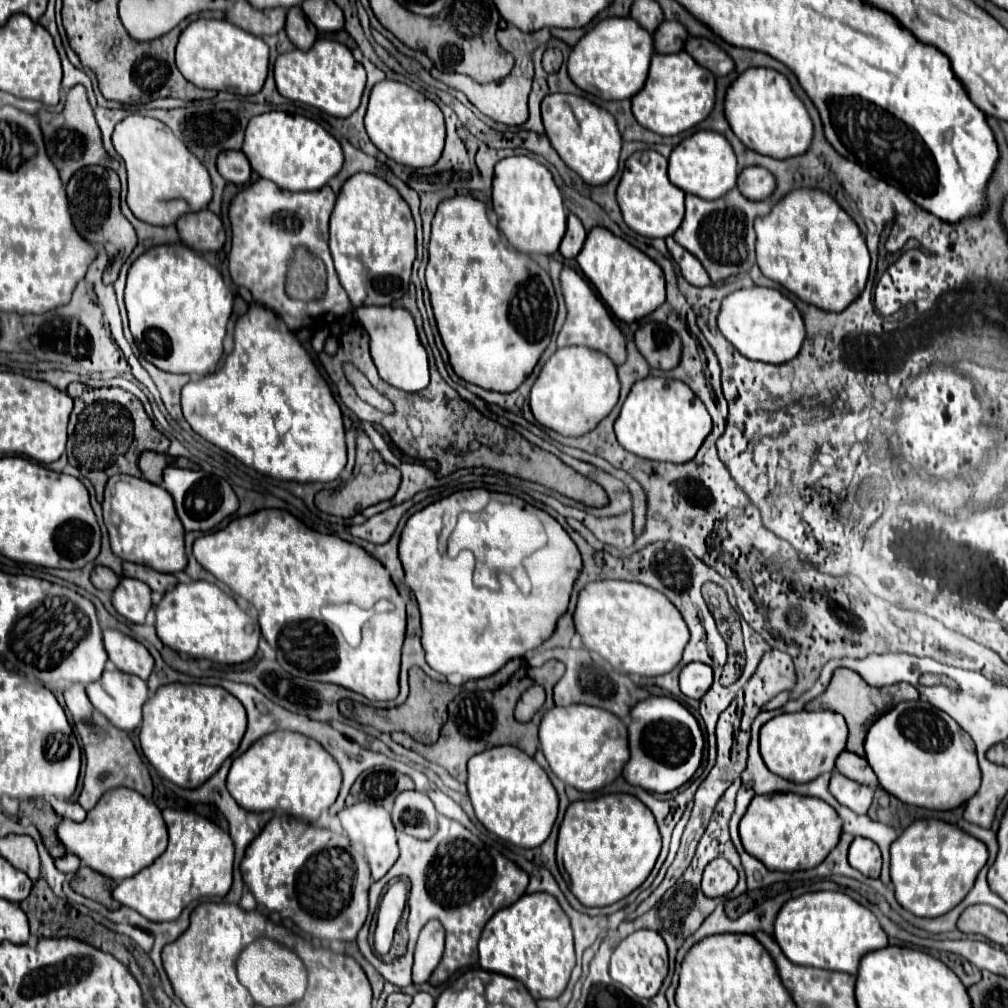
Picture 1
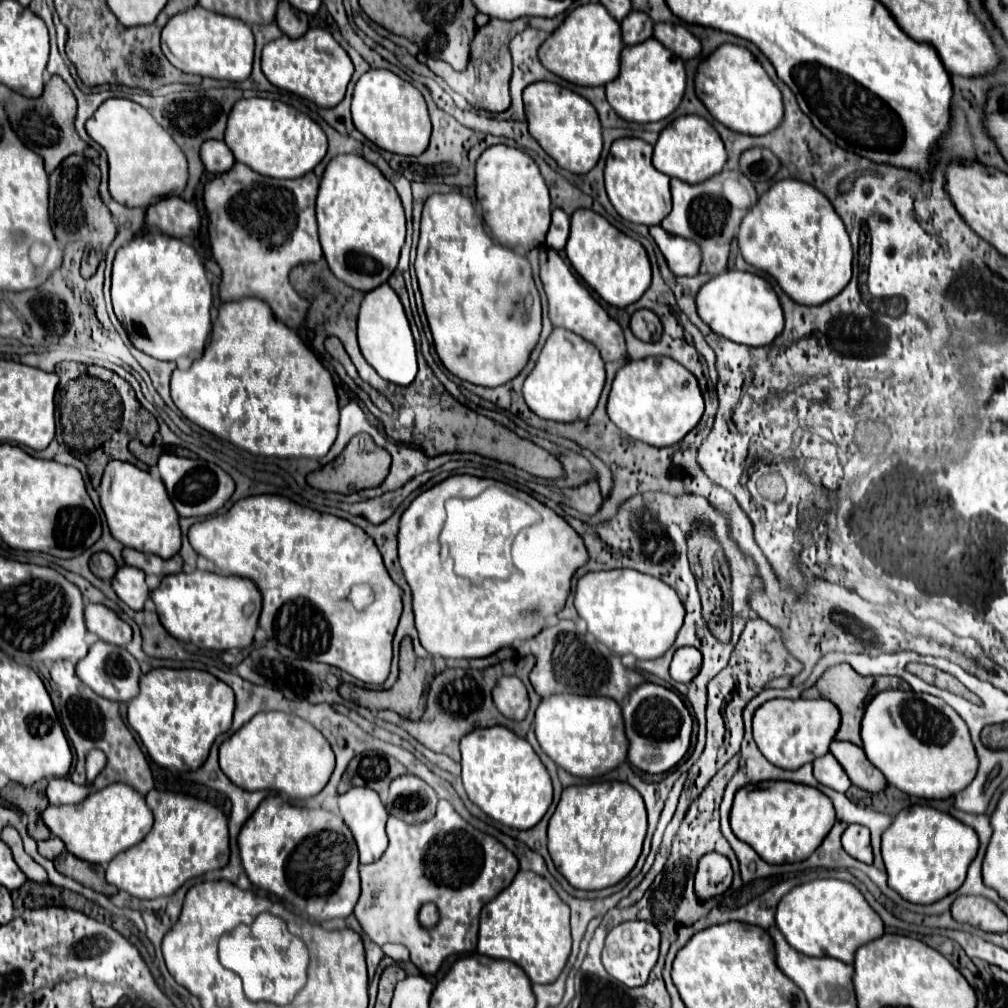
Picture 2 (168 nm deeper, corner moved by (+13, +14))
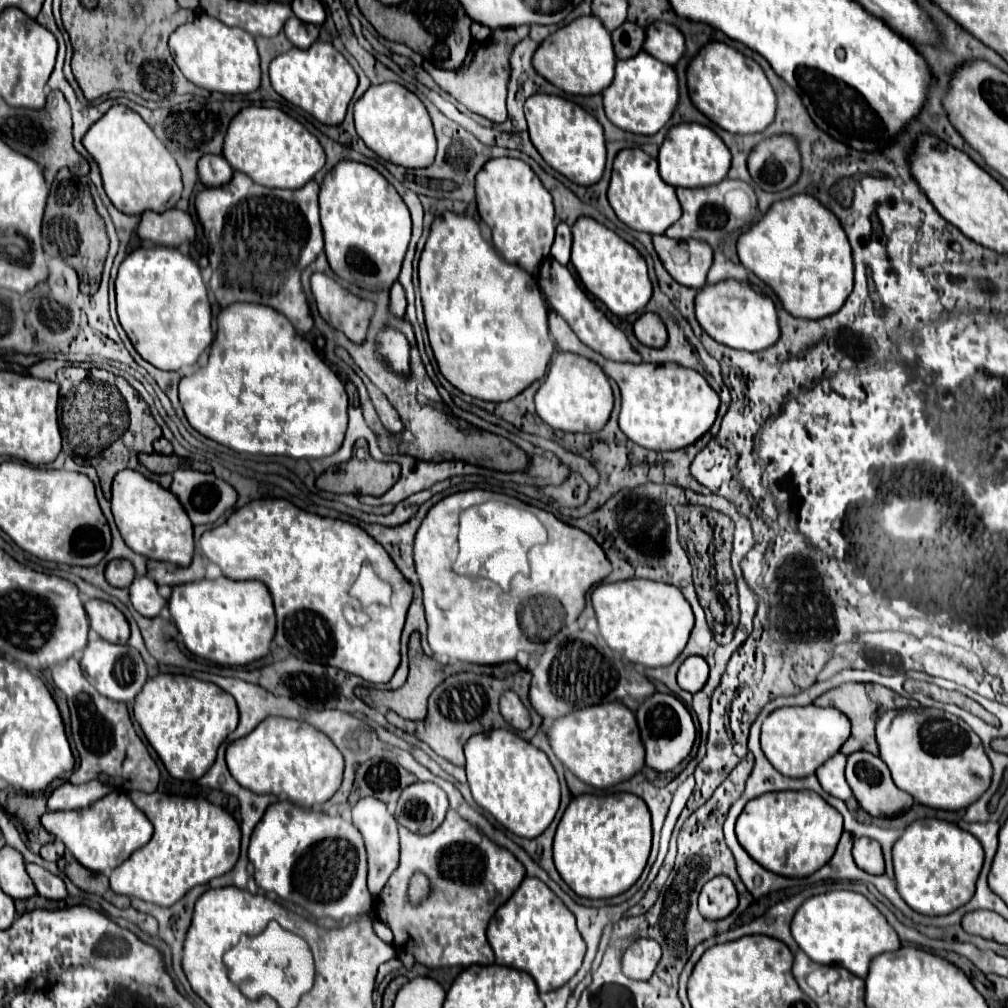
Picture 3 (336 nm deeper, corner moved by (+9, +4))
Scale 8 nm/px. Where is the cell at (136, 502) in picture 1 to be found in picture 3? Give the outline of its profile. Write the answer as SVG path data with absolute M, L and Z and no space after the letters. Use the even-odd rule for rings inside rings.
M130 469L120 471L120 475L116 475L112 483L112 515L126 545L132 551L146 555L148 559L168 561L182 567L188 567L192 563L194 557L192 521L188 519L176 495L172 495L172 491L164 489L156 481L146 479L138 471Z

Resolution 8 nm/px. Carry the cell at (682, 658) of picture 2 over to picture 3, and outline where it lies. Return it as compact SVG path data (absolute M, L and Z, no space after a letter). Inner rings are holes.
M688 657L678 669L678 685L688 691L700 691L708 681L708 663L702 657Z

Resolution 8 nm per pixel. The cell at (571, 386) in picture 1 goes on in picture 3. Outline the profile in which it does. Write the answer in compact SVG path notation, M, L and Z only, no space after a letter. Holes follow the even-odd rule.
M560 351L552 361L544 383L536 393L536 413L552 429L566 433L596 433L610 419L614 407L612 387L606 373L594 361L576 353Z

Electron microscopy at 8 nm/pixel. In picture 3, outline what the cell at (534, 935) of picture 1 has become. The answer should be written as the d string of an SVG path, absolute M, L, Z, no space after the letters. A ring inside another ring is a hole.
M526 877L500 911L496 911L488 925L488 941L494 949L496 963L530 973L540 993L568 983L580 969L586 953L586 943L580 931L576 931L576 919L572 919L568 907L536 877Z

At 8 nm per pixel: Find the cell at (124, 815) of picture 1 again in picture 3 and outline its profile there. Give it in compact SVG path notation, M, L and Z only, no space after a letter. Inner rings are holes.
M110 791L84 809L48 811L42 815L42 825L48 833L58 837L86 869L106 875L126 861L136 849L144 847L154 831L148 817L130 801L124 791Z

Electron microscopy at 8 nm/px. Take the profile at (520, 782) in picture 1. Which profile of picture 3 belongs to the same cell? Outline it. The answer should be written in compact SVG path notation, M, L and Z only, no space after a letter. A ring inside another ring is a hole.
M492 729L472 735L466 745L466 775L474 801L494 815L508 831L534 839L552 823L560 805L558 775L546 753L512 731Z

